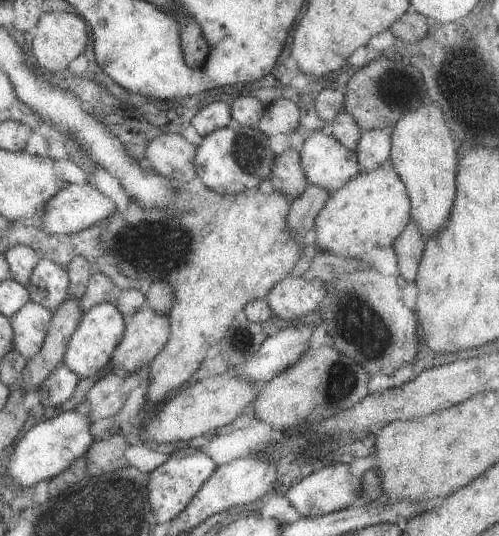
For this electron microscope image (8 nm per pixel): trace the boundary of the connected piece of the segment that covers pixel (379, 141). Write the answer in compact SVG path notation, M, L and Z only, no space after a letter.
M380 128L379 130L367 130L359 135L354 153L361 172L375 170L388 159L390 132L389 128Z

